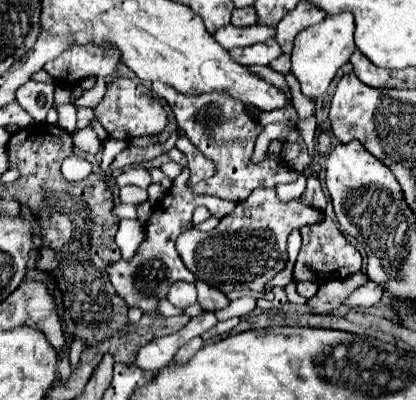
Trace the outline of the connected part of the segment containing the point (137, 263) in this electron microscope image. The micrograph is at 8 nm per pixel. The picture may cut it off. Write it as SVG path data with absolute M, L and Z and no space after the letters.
M176 149L168 151L172 161L178 161L184 165L182 175L178 175L174 179L172 189L168 191L168 195L156 205L150 221L146 223L146 239L140 245L138 255L132 261L116 261L112 265L106 267L106 273L110 277L110 283L114 285L114 289L118 291L118 295L122 295L122 299L126 299L126 303L130 307L140 307L144 313L152 313L152 315L160 315L158 311L158 301L166 297L168 287L174 281L194 281L194 275L184 267L178 251L176 251L176 239L182 231L192 227L192 211L198 205L206 205L210 211L214 211L214 217L222 219L224 215L228 215L236 203L234 201L226 201L220 197L210 197L210 195L196 195L192 191L192 185L188 183L190 175L188 175L188 167L184 163L184 155L178 153Z

